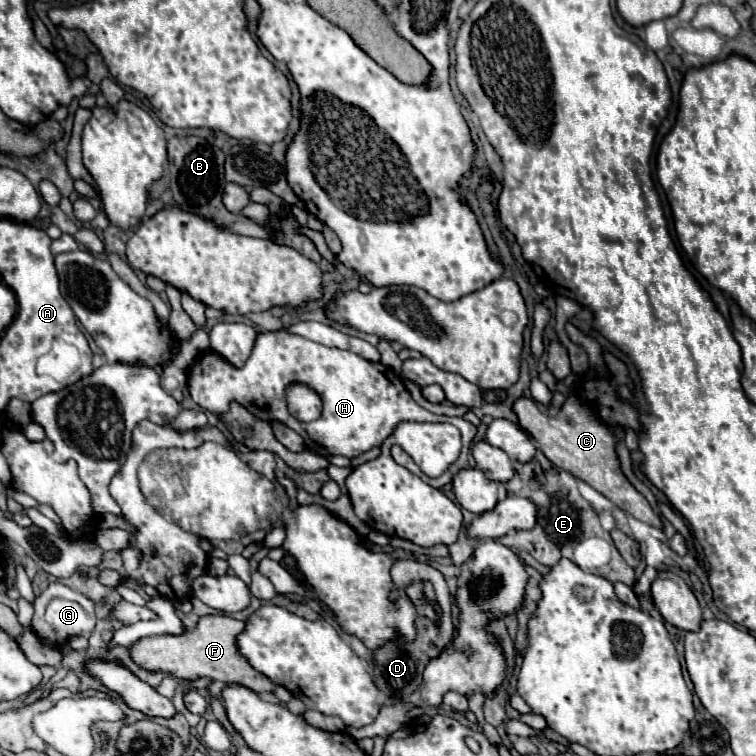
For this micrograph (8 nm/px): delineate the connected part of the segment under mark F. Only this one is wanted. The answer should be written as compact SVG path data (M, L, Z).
M204 616L200 618L194 630L188 630L180 636L150 636L140 638L130 646L130 658L148 672L164 672L180 680L194 682L198 678L220 680L224 684L238 684L246 686L256 694L272 692L274 684L260 676L242 656L236 656L236 634L240 634L244 622L228 618L228 616Z

